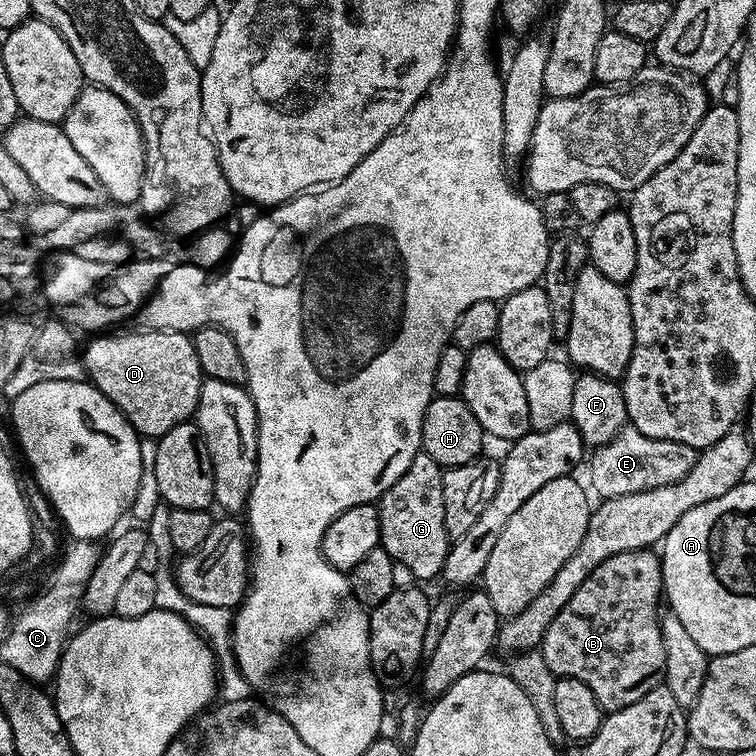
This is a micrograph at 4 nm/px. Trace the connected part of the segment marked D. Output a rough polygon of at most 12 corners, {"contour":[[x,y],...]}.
{"contour":[[187,332],[100,334],[87,379],[144,438],[193,419]]}

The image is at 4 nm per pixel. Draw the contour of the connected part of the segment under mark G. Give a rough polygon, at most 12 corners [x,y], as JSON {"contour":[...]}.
{"contour":[[423,450],[378,501],[380,543],[417,581],[450,547],[444,469]]}

